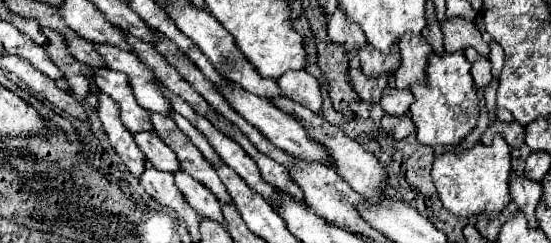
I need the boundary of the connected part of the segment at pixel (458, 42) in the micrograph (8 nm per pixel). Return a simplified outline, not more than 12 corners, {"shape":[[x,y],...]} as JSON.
{"shape":[[461,17],[441,25],[445,51],[473,47],[489,57],[489,45],[483,43],[475,23]]}

